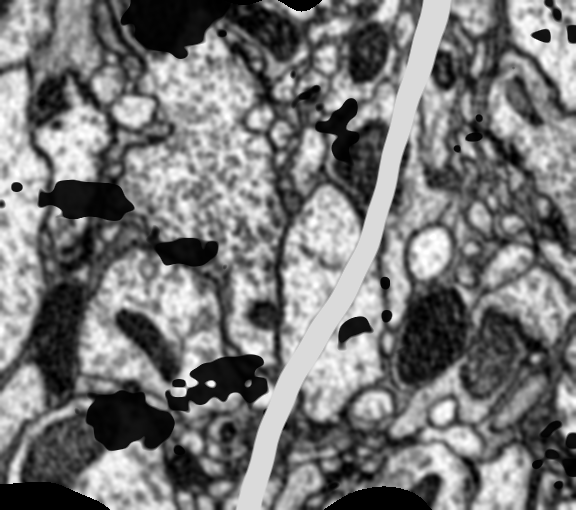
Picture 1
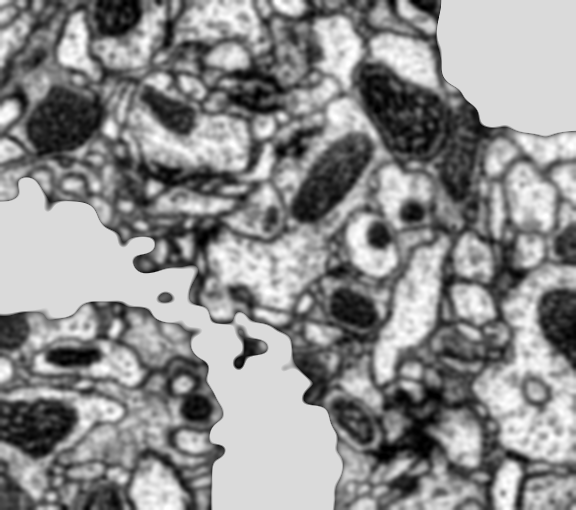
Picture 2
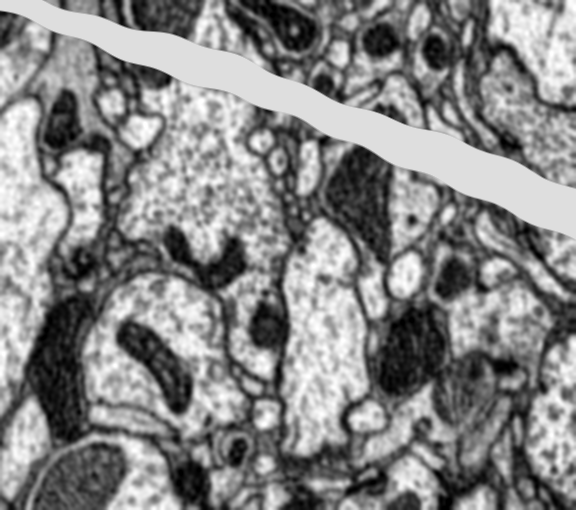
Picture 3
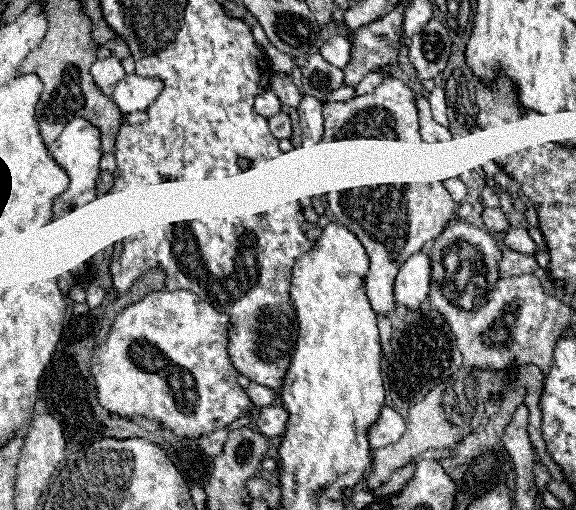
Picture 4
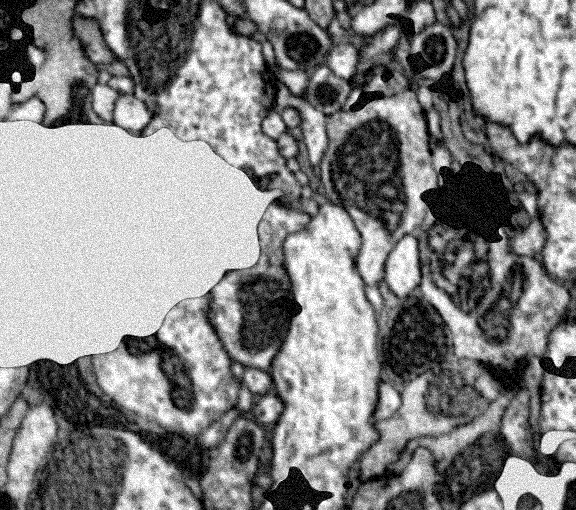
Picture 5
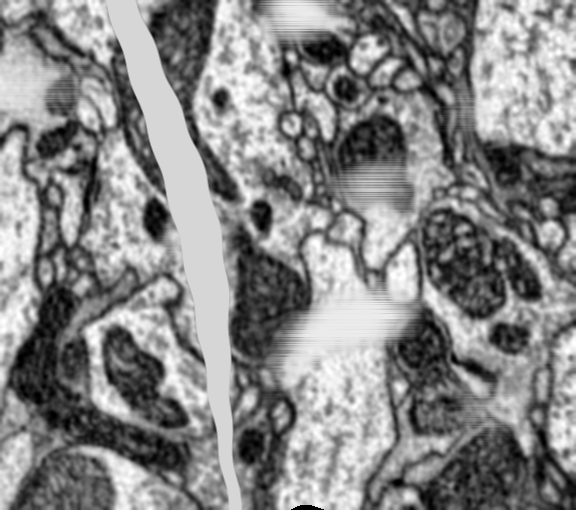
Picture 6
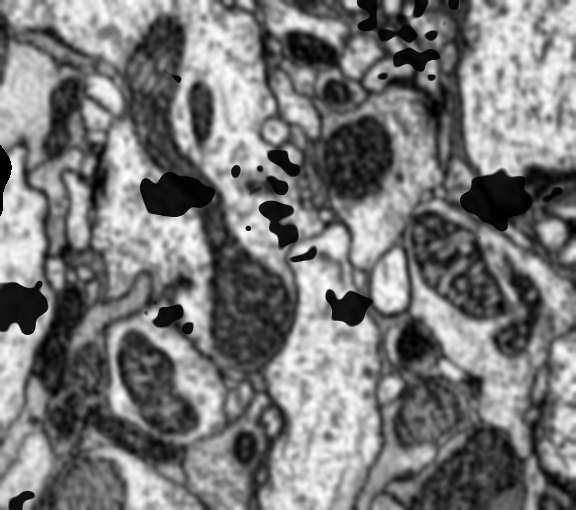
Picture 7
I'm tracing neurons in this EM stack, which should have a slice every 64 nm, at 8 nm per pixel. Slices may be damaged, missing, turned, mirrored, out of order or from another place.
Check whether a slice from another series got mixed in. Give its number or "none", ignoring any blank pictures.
2

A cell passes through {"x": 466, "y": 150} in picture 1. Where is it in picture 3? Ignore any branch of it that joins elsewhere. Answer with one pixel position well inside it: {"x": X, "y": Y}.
{"x": 449, "y": 113}

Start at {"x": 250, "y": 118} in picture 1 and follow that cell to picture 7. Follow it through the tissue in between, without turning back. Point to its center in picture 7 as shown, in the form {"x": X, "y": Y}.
{"x": 276, "y": 133}

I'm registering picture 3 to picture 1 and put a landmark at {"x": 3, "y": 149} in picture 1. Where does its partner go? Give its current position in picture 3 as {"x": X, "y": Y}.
{"x": 19, "y": 174}

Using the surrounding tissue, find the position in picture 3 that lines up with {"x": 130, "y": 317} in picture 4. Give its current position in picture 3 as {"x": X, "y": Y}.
{"x": 119, "y": 301}

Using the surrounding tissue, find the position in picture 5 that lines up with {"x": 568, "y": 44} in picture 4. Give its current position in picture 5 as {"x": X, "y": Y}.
{"x": 571, "y": 55}

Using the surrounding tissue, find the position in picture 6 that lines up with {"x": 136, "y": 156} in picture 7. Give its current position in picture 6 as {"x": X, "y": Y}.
{"x": 123, "y": 160}

